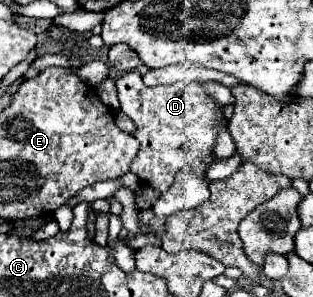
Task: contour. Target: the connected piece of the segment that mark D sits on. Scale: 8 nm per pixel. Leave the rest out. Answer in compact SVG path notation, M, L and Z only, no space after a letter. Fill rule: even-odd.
M126 72L116 80L120 110L134 122L134 138L140 142L140 150L130 164L144 186L150 186L164 194L182 168L198 172L206 180L206 158L214 158L214 144L218 136L218 116L222 118L222 106L218 106L204 92L204 82L196 80L186 84L148 88L142 82L140 72Z

